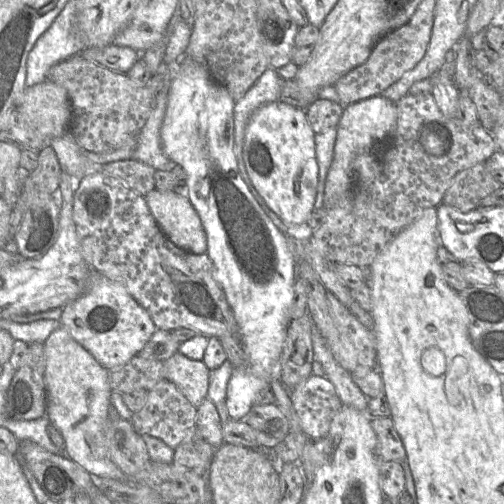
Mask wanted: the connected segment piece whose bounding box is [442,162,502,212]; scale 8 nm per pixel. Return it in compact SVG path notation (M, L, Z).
M485 162L477 163L454 176L442 203L467 212L479 207L485 197L501 187L486 170Z

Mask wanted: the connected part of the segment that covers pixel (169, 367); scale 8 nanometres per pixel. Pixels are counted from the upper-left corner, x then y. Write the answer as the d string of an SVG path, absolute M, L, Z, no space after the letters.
M177 352L163 361L162 375L174 383L194 406L199 406L207 398L210 371L201 360L193 360Z

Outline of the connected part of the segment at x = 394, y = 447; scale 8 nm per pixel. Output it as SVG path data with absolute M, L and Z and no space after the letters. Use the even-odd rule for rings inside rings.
M391 417L371 418L377 438L376 456L385 461L406 461L406 450Z

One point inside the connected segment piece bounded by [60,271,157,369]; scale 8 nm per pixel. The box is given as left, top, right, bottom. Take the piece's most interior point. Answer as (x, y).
(105, 319)

